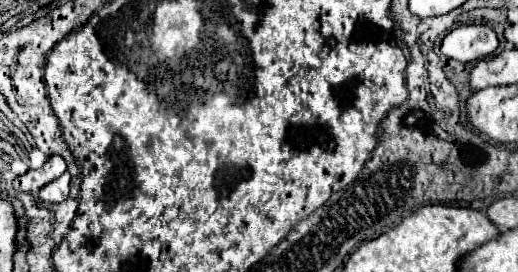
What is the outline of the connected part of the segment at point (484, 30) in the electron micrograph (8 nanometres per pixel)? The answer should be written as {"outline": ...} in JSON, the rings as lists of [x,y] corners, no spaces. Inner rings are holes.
{"outline":[[[460,26],[452,32],[448,32],[440,44],[440,52],[446,58],[458,60],[458,62],[474,62],[480,58],[486,58],[498,48],[496,32],[490,26]]]}

